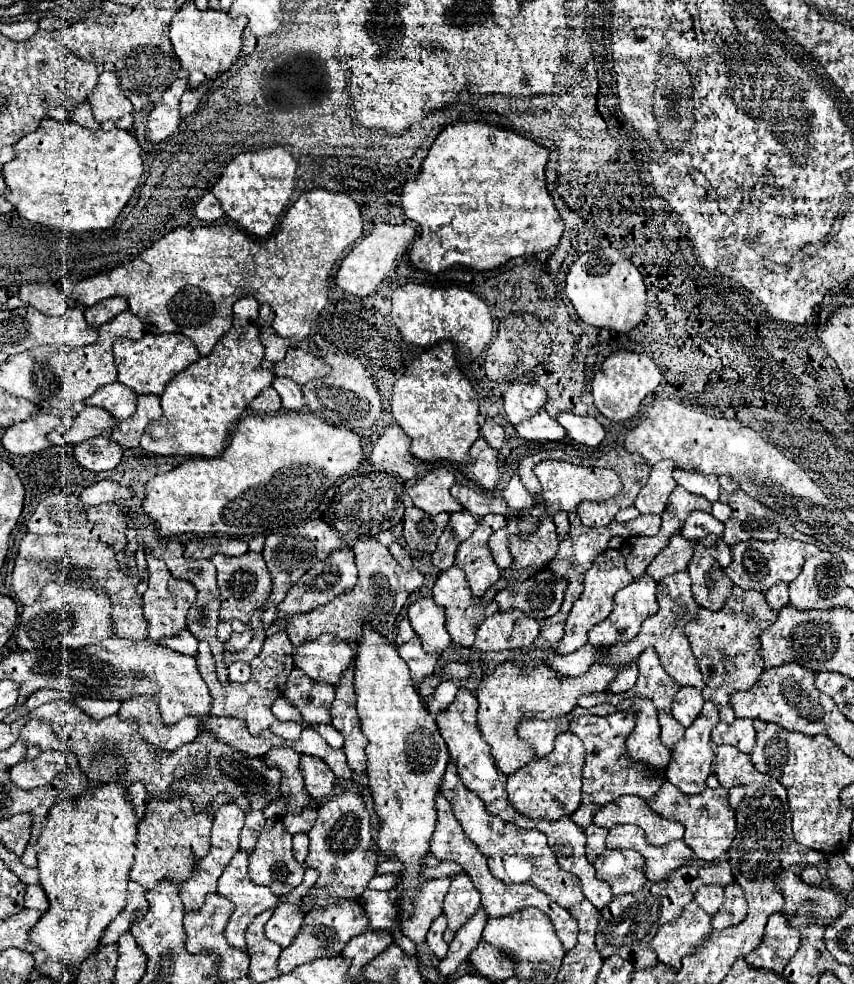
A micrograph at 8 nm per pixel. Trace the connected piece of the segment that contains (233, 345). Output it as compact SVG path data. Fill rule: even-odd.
M244 295L234 305L232 329L216 343L212 353L200 357L166 385L162 393L164 415L146 427L140 439L142 449L156 455L184 457L218 457L224 451L226 439L240 419L240 413L274 381L274 375L260 365L264 345L260 341L258 309L258 301L252 295Z

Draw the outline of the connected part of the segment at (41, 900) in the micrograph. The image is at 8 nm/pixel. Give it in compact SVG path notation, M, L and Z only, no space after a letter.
M28 885L24 899L26 899L26 901L24 901L24 907L28 907L28 909L38 909L38 911L44 913L44 911L48 911L48 907L50 907L50 903L48 903L48 899L46 899L46 893L42 891L40 885Z

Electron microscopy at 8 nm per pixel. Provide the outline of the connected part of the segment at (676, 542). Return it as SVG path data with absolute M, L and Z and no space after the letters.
M676 533L672 537L672 541L668 543L668 547L664 547L664 549L666 551L656 555L656 559L652 561L652 565L646 571L654 579L662 579L676 571L684 571L693 556L694 541L688 541L680 533Z

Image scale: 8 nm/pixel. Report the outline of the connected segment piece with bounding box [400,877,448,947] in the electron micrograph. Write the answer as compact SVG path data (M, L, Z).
M430 879L424 881L424 891L412 901L412 915L400 917L400 929L410 937L418 947L426 941L426 933L432 921L442 913L442 899L448 893L448 879Z

